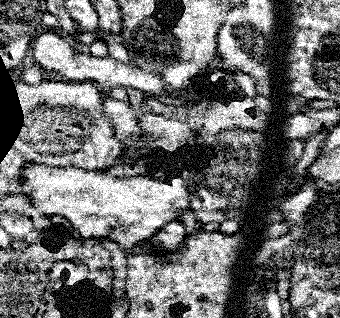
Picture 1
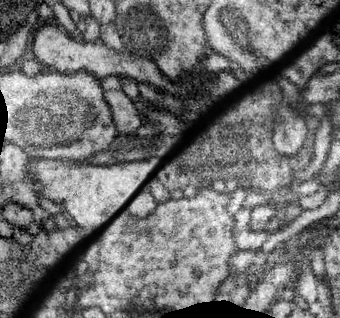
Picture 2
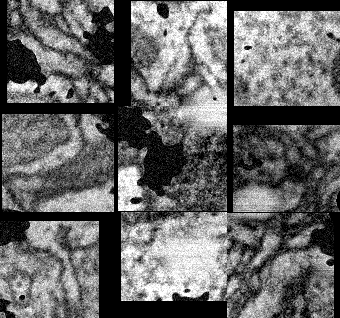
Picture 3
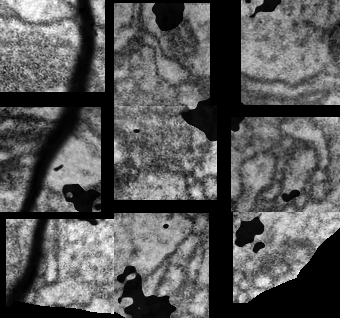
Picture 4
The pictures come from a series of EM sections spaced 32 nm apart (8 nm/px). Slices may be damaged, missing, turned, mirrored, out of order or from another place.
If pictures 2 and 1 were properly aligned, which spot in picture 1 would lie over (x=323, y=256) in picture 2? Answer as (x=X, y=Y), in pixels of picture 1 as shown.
(x=290, y=285)

